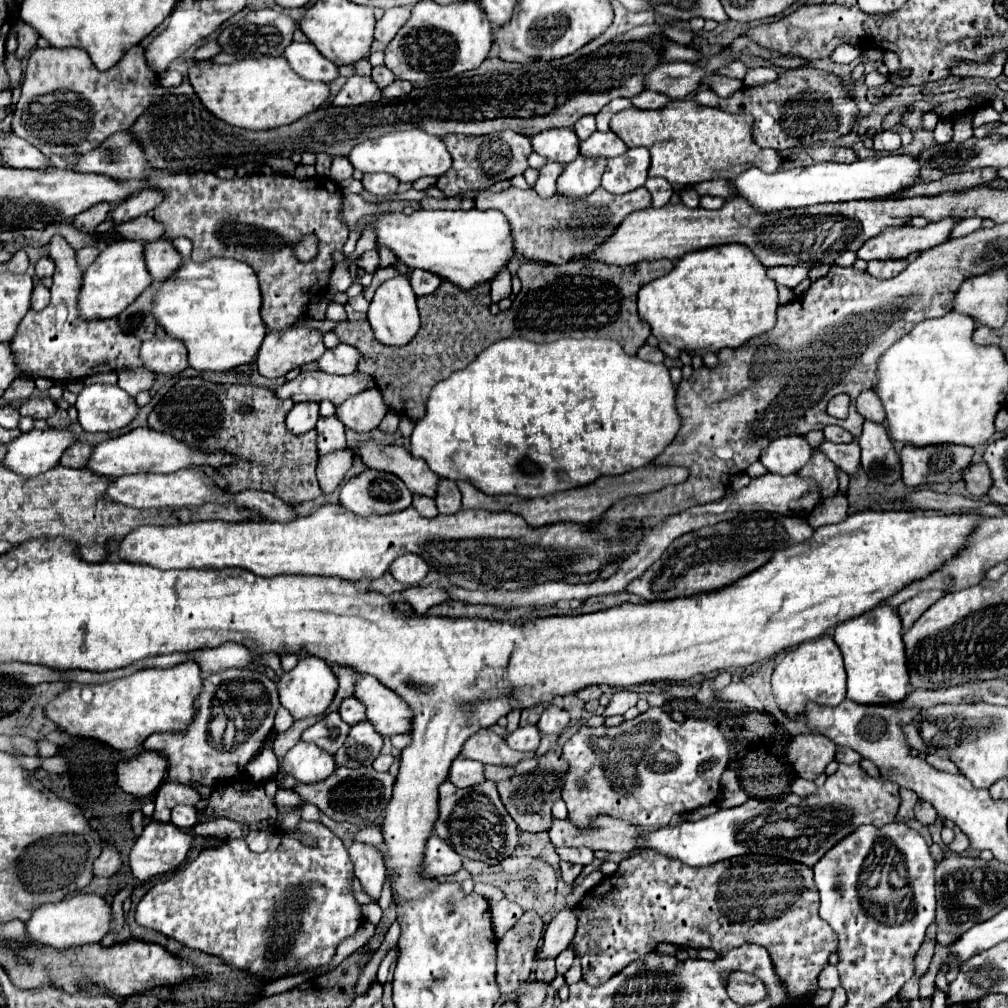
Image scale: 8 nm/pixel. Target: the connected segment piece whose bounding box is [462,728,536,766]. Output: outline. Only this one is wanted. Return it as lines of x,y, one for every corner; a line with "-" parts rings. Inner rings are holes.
482,728
474,736
470,736
462,748
462,756
470,760
478,760
482,764
498,764
498,766
510,766
518,764
522,760
536,758
536,752
516,752
508,748
506,740
498,736
490,728

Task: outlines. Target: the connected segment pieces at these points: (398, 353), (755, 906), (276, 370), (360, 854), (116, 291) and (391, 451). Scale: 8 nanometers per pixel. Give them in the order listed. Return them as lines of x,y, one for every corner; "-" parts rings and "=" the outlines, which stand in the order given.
570,260
560,266
526,262
518,270
522,290
516,294
512,308
496,316
490,314
490,288
486,282
462,290
450,280
442,280
434,294
418,298
422,326
406,346
378,344
368,320
344,320
338,322
332,332
340,342
354,346
362,354
358,372
374,376
384,404
400,416
420,420
432,386
452,372
466,368
484,348
502,338
520,336
538,344
560,338
606,338
608,326
608,340
616,340
628,356
634,356
650,336
648,324
638,318
636,294
644,284
668,274
672,268
674,262
670,260
640,262
626,268
598,262
586,264
580,260
=
640,850
622,860
616,874
606,876
580,904
576,904
574,912
578,916
578,930
572,946
582,956
584,980
590,986
598,986
630,962
652,952
660,942
686,948
714,948
718,954
754,942
768,950
780,980
788,984
788,994
796,998
796,1002
810,1002
812,994
818,990
818,974
828,966
828,956
838,950
836,932
832,932
832,928
818,916
818,902
812,870
800,862
746,854
712,866
692,868
666,856
656,856
656,852
=
286,328
266,334
258,356
258,372
266,378
284,376
288,370
314,362
324,354
322,334
310,328
=
352,842
348,846
348,854
354,864
354,876
362,882
366,894
378,900
386,876
386,866
380,850
366,842
=
118,240
98,254
98,258
82,274
82,288
78,296
78,312
82,320
92,322
92,320
116,318
152,284
152,276
146,270
142,252
144,252
144,242
=
372,440
362,444
358,454
368,468
396,474
410,492
436,498
436,490
442,478
436,476
422,458
414,458
402,446
384,446

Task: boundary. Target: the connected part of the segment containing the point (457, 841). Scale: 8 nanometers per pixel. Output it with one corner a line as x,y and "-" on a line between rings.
450,780
440,784
438,798
438,818
434,822
434,834
440,836
450,848
460,856
470,860
482,860
488,864
500,864
504,858
512,856
518,844
518,826
504,810
494,782
484,782
474,786
474,804
472,788
456,788

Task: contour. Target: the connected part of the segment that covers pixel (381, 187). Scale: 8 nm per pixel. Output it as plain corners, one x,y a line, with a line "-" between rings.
364,174
362,184
364,184
364,190
376,196
392,196
398,190
398,180
390,174

